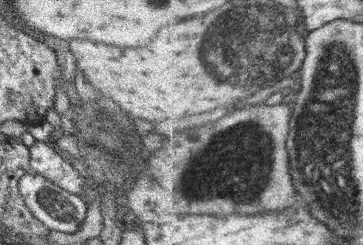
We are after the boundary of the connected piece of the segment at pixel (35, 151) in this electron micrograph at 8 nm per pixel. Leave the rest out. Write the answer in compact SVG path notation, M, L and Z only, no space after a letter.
M35 141L28 152L28 169L49 180L69 195L79 197L82 192L83 177L61 158L47 143Z

